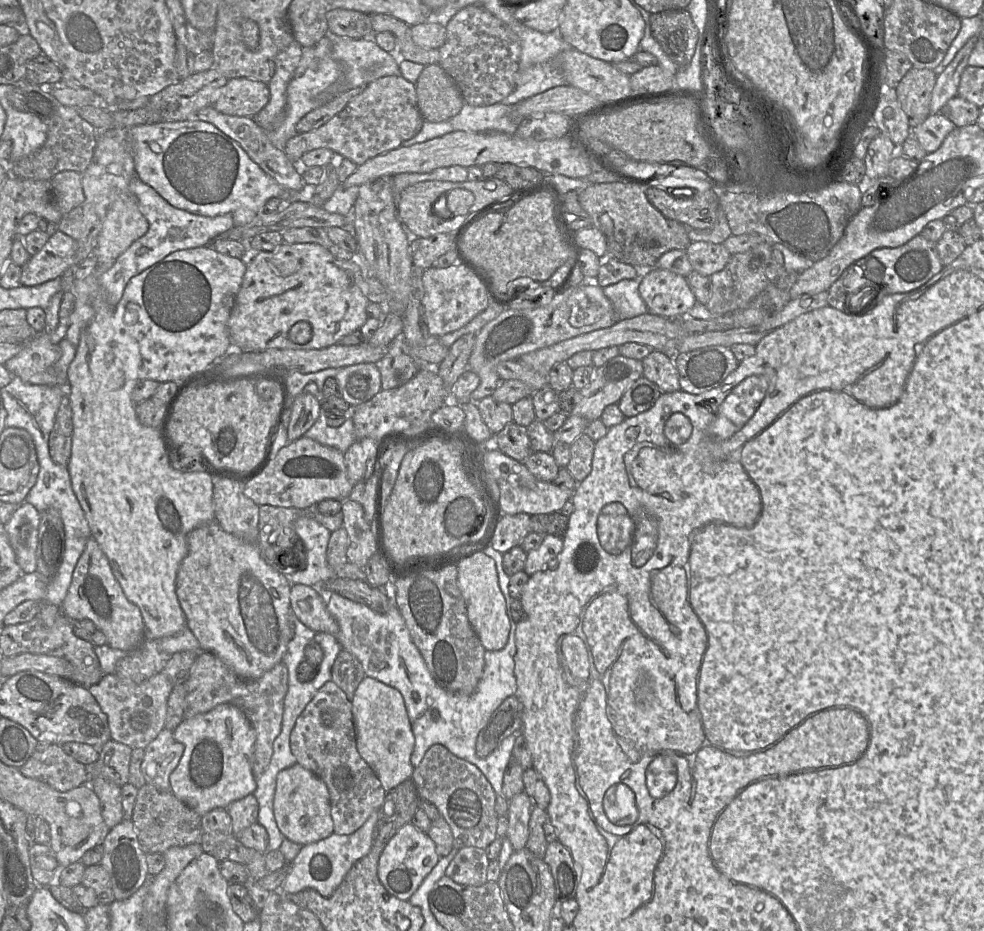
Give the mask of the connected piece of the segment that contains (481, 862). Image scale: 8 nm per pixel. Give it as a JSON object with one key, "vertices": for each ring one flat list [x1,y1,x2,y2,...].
{"vertices":[[460,848,448,865,445,875,464,886,481,886,488,881,489,863,486,850,483,848]]}

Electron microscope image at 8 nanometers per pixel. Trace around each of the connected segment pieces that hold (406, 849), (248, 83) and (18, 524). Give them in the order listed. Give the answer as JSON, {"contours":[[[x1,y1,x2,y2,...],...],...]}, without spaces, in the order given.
{"contours":[[[408,823,388,841,383,849,378,862,378,878,391,895,409,901,439,859,436,845,428,834]],[[247,77,228,79,218,91,213,106,219,112,234,116,252,117,269,101,268,85]],[[23,502,11,519,4,524,15,559,23,574,36,571,36,549,40,512,30,503]]]}

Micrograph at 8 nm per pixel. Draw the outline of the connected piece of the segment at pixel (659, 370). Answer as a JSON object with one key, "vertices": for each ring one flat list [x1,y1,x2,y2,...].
{"vertices":[[653,350,642,360,643,376,655,383,663,393,680,390,679,374,672,356]]}

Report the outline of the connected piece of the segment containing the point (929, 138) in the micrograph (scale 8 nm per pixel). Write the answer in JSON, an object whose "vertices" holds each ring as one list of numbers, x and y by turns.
{"vertices":[[930,114,912,133,927,153,935,152,956,126,942,114]]}

